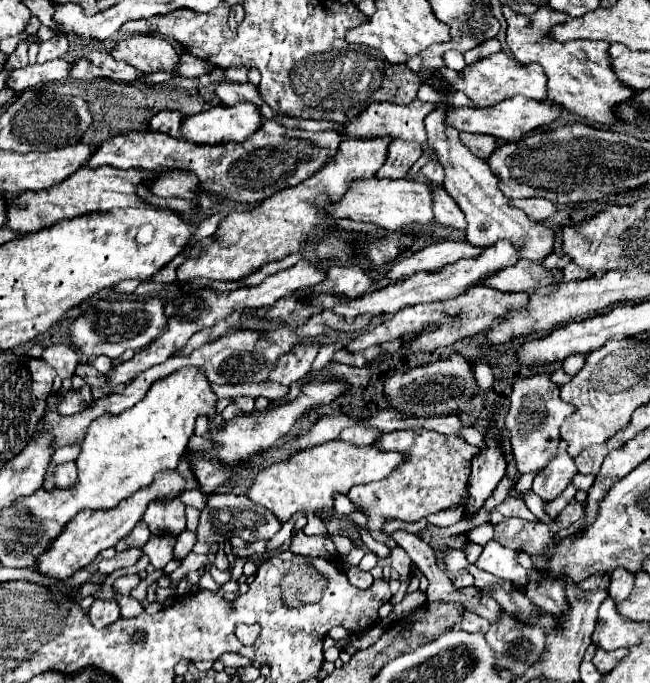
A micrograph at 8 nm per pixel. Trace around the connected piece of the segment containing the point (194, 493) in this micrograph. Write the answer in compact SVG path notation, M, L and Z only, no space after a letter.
M193 489L182 492L178 498L185 504L185 506L195 507L201 511L205 507L207 496L204 496L199 489Z

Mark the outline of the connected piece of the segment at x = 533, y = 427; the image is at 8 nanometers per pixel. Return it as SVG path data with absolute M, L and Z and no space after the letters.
M531 375L525 379L519 379L513 385L511 393L511 407L505 419L505 427L511 439L513 457L517 463L517 471L523 473L541 473L545 465L555 459L559 451L559 427L561 423L575 411L575 405L561 401L559 387L549 381L549 375Z

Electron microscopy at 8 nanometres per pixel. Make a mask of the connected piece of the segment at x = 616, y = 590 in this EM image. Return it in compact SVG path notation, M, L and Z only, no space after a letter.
M617 571L611 575L609 593L611 593L611 597L617 599L617 603L627 599L631 589L633 589L633 575L627 575L627 571Z

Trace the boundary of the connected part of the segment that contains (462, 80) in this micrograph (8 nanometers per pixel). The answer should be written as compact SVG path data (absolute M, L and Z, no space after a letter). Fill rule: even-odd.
M501 51L491 55L491 57L479 59L471 65L465 65L463 71L453 71L449 67L441 67L437 71L437 77L443 79L449 89L465 93L477 107L491 107L491 105L501 103L505 99L511 99L515 95L523 95L523 97L537 99L537 101L543 101L547 97L547 93L545 93L547 91L545 89L547 77L543 75L543 69L537 63L523 65L523 63L515 61L513 57L507 57Z

